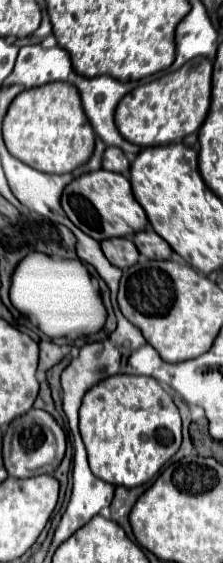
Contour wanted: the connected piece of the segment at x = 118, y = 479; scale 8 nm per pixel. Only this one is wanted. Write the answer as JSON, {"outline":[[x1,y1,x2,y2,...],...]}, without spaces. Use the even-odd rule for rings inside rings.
{"outline":[[115,375,91,387,79,409,79,431,93,475,123,487,153,479,181,445,181,417,173,399,153,377,139,375],[141,435,147,439,141,441]]}

